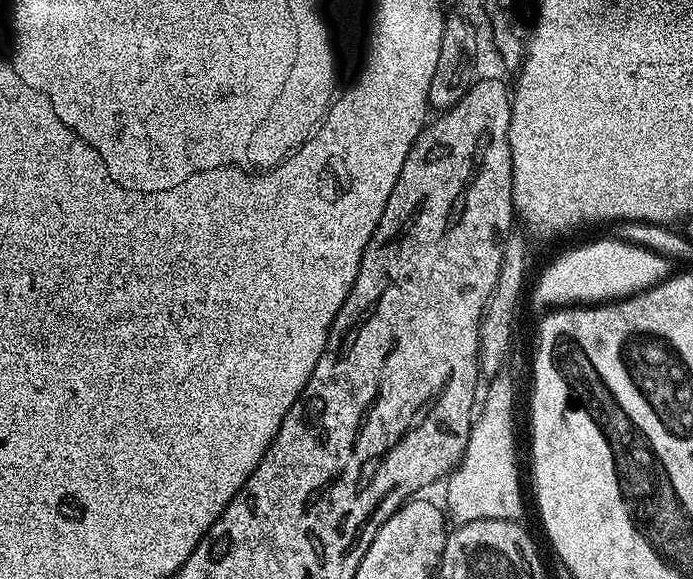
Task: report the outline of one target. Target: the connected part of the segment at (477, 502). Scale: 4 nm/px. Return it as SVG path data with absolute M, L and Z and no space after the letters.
M506 374L497 375L489 384L488 397L483 397L479 405L464 456L452 469L444 488L446 512L456 524L475 520L519 521L524 512L520 464L516 461L516 388Z

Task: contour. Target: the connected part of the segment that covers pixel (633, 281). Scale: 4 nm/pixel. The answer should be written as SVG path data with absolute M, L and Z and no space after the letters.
M606 236L558 255L539 276L534 298L542 310L611 303L660 284L671 275L671 265L670 258L655 250Z

